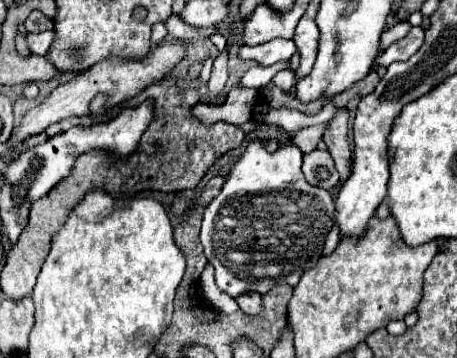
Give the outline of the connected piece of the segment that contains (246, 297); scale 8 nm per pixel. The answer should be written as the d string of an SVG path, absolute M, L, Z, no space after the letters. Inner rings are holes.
M246 292L246 294L238 296L236 302L238 302L238 306L244 314L256 316L256 314L262 312L262 296L258 292Z

